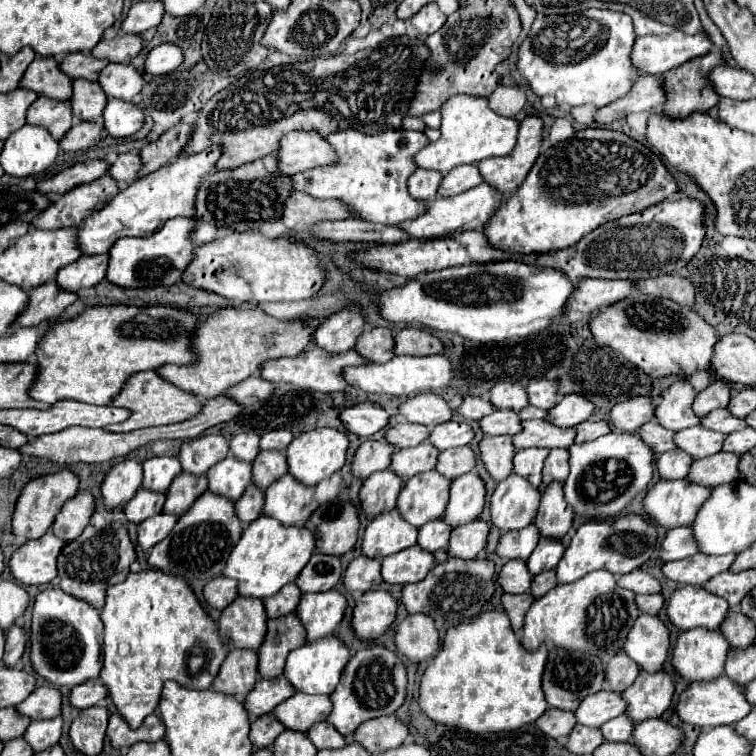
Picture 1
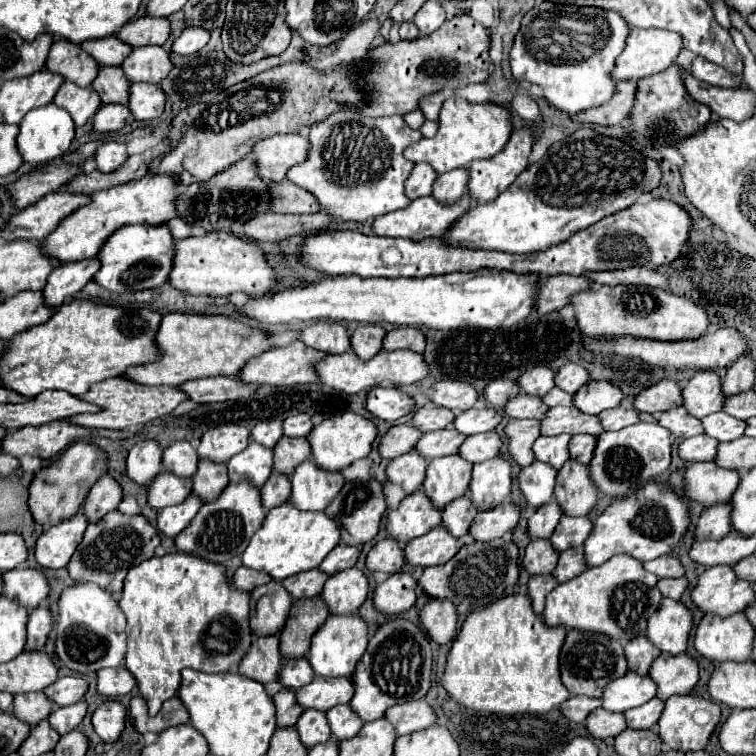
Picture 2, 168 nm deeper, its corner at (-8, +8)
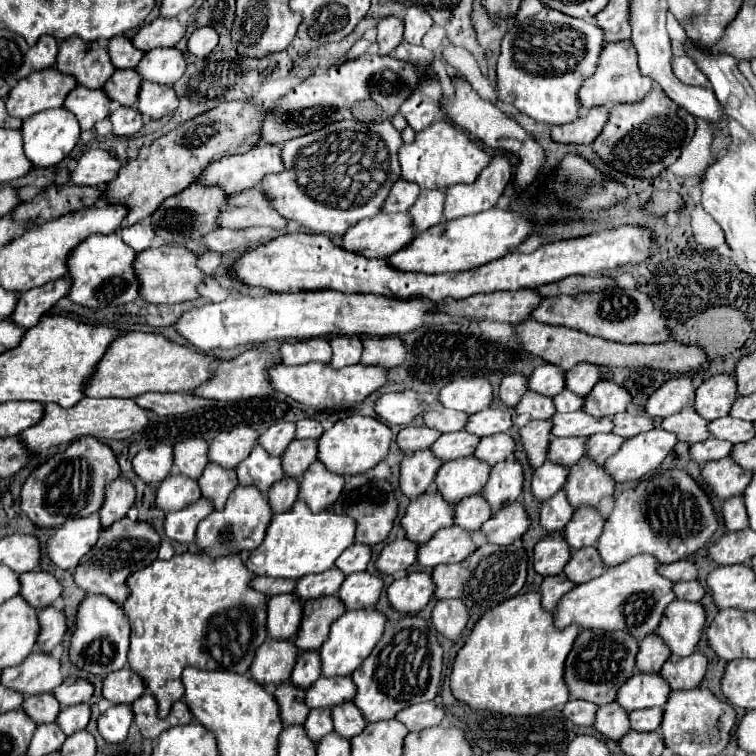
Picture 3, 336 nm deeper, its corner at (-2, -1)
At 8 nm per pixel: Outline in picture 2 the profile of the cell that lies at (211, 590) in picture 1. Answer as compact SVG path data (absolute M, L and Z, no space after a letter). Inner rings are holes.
M239 567L235 577L233 577L233 585L241 591L253 591L255 587L265 585L269 581L273 581L273 579L267 573L261 573L261 571L255 571L249 567Z

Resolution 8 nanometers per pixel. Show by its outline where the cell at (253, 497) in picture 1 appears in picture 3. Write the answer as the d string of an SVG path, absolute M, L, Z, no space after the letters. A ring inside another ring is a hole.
M281 478L279 482L275 482L267 494L269 498L269 506L273 510L273 514L279 514L279 512L287 512L293 502L297 500L295 494L297 494L297 480L295 478Z

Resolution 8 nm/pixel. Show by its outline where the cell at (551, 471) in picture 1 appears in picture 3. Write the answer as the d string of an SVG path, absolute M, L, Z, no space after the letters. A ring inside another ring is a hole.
M593 434L587 438L585 444L585 456L589 456L593 462L603 464L611 454L615 454L615 450L619 450L623 438L619 438L617 434Z

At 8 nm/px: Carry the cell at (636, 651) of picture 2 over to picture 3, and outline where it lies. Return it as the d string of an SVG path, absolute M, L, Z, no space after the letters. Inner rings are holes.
M651 634L641 640L635 666L645 674L655 674L659 672L659 666L663 666L663 662L669 656L671 652L667 652L667 646L663 646L663 640L657 634Z

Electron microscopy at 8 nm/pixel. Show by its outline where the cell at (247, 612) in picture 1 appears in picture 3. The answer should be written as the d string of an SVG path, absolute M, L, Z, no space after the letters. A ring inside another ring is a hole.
M277 594L267 600L267 634L273 640L291 640L299 628L301 602L293 594Z

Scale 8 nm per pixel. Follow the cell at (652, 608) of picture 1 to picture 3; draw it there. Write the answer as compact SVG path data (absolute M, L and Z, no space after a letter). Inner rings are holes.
M695 580L693 582L675 582L673 592L675 592L677 600L689 600L689 602L699 602L705 594L703 586Z

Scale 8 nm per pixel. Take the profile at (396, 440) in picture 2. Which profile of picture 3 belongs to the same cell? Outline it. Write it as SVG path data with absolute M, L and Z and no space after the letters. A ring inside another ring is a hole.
M407 426L397 434L397 446L403 454L409 456L417 450L429 448L439 436L441 436L441 432L431 430L427 426Z

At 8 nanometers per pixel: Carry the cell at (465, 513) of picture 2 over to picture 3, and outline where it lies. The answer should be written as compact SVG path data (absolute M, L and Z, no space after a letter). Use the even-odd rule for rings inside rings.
M479 494L463 498L453 506L453 510L455 510L455 526L463 528L465 532L479 530L479 526L493 514Z

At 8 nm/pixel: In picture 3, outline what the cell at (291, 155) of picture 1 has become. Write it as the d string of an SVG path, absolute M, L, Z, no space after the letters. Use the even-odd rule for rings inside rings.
M259 142L245 154L223 156L221 160L211 162L199 182L219 184L227 194L239 194L241 190L259 186L267 174L279 174L283 170L281 146Z

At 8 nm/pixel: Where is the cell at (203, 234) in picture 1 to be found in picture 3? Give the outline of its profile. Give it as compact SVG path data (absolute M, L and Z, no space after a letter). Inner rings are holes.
M137 222L133 226L127 226L127 230L121 230L121 236L127 244L131 244L135 252L143 252L145 248L151 246L153 232L151 232L149 222Z

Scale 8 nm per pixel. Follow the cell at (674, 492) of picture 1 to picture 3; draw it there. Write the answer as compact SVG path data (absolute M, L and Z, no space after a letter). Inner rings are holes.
M731 458L707 462L701 470L703 482L719 500L741 496L751 480L751 472L739 468Z

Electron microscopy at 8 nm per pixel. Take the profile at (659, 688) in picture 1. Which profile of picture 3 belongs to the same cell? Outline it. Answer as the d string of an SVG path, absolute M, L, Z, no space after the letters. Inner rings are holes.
M691 654L691 656L673 656L669 658L661 668L661 678L669 684L671 690L691 690L697 688L699 682L705 676L707 658L703 654Z

